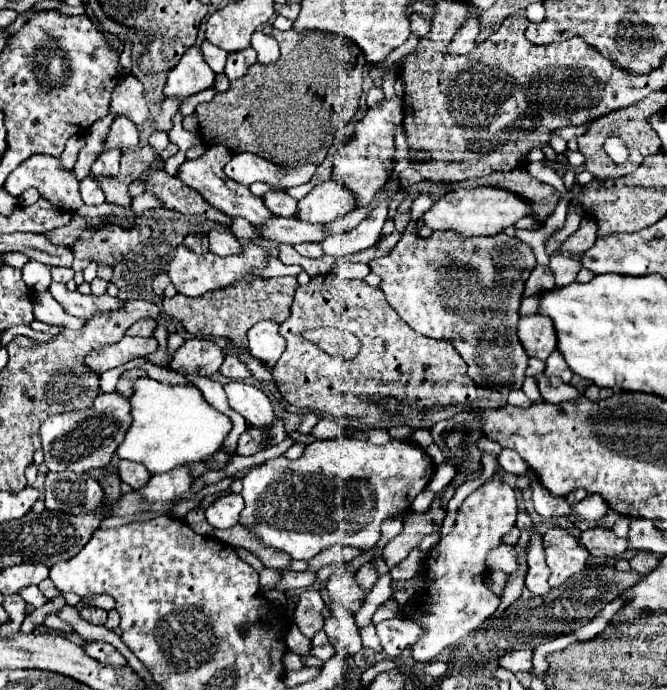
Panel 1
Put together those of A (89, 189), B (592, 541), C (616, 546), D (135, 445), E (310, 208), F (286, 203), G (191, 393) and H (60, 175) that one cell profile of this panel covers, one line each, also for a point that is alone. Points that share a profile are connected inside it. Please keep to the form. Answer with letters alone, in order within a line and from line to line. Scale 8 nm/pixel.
A
B C
D G
E
F
H

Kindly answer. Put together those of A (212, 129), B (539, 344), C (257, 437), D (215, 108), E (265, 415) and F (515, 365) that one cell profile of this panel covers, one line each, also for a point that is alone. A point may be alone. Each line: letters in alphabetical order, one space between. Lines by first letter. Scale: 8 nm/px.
A D
B
C
E
F

